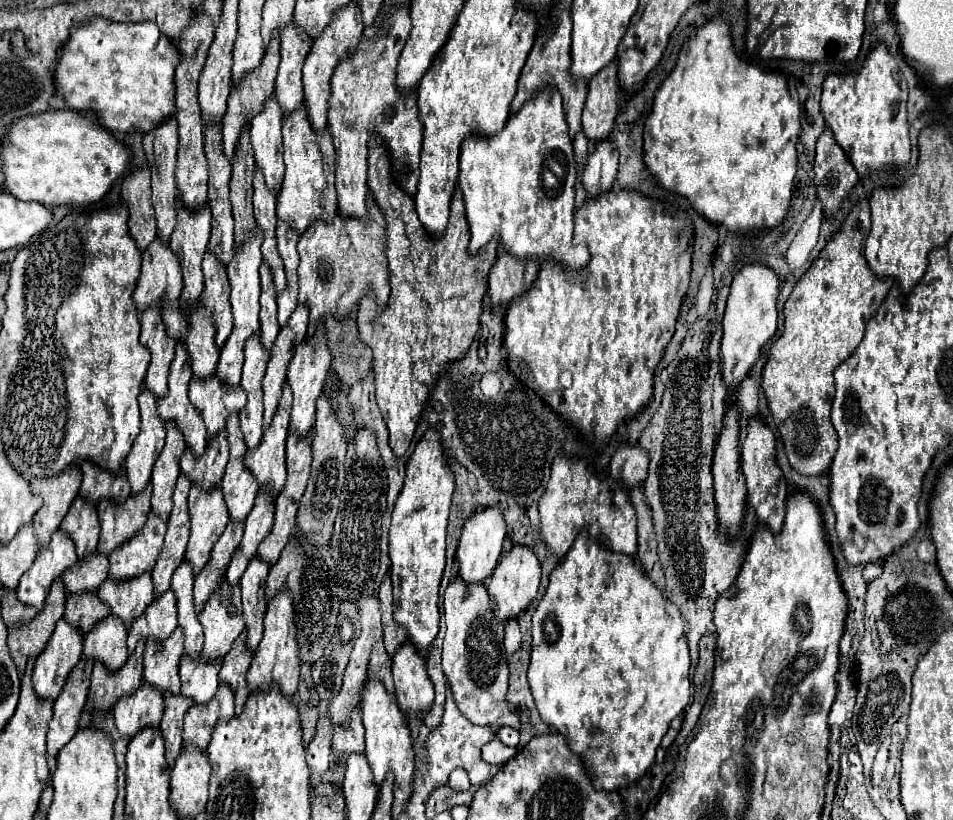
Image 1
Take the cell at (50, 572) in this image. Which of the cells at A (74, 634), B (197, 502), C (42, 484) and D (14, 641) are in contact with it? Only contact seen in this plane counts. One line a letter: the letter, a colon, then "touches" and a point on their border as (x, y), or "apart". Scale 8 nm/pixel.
A: apart
B: apart
C: touches (50, 538)
D: touches (47, 593)

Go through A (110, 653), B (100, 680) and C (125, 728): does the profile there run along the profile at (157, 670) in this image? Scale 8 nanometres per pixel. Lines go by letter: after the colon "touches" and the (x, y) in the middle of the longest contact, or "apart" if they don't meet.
A: apart
B: touches (142, 660)
C: touches (153, 686)

